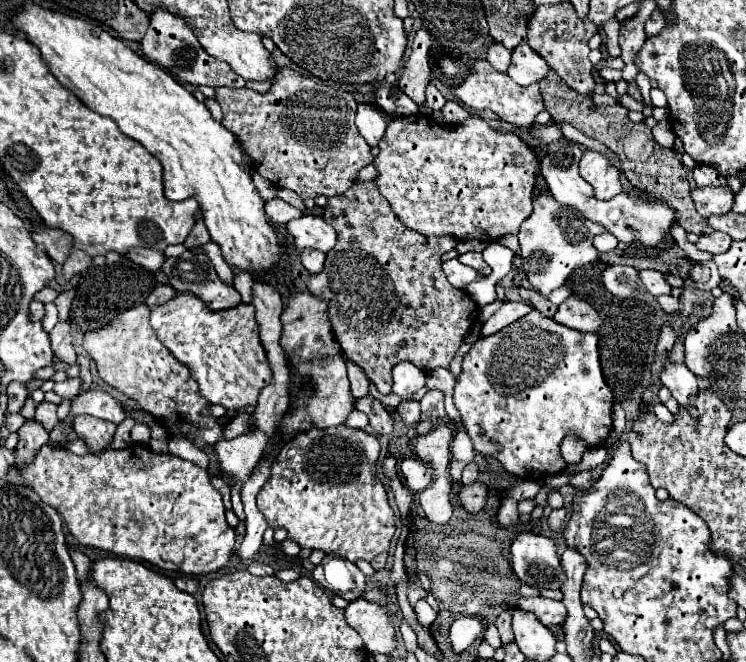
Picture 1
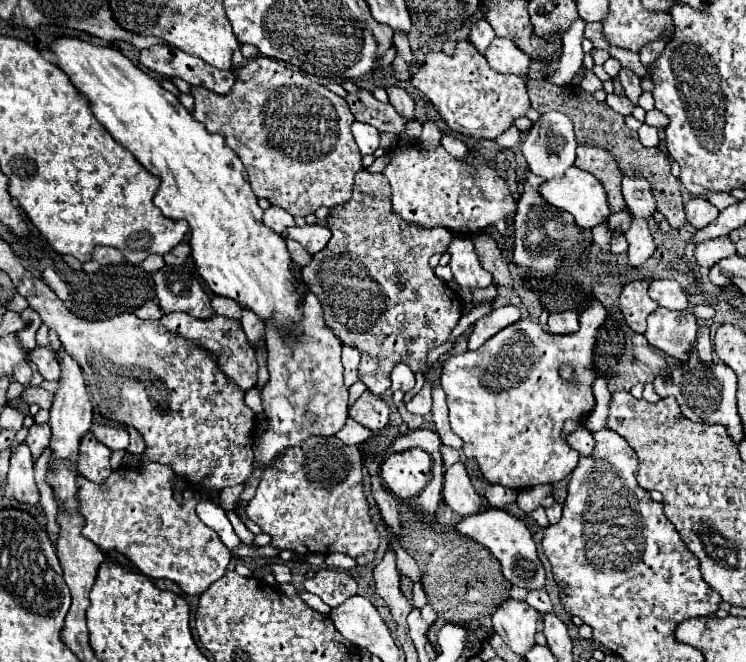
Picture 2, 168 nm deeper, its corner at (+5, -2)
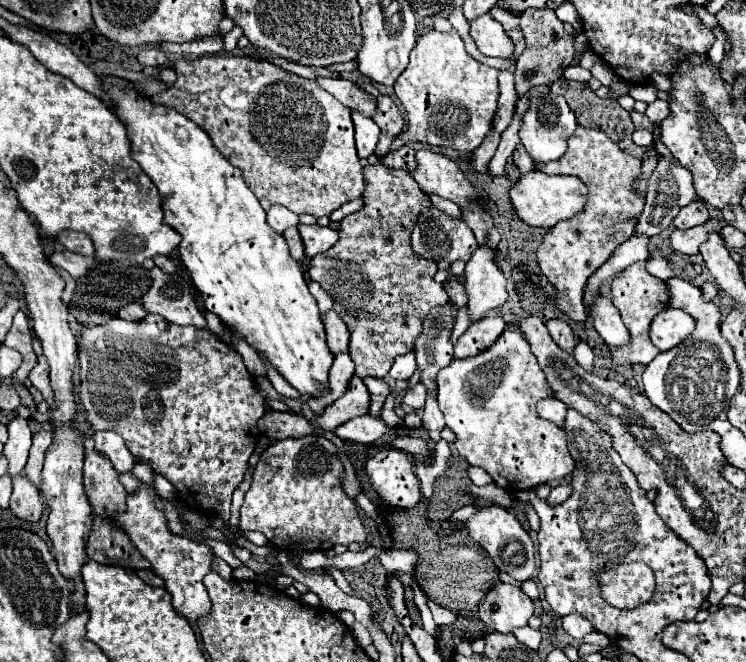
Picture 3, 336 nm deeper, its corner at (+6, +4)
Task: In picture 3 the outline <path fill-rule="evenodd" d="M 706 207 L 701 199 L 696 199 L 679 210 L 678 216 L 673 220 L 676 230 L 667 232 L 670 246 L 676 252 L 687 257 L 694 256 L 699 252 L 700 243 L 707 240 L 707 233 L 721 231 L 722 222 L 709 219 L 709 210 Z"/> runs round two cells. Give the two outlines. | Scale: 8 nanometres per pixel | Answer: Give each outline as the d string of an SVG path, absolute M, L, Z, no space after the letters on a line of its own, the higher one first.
M701 199L693 200L679 210L678 216L673 220L673 225L677 230L689 230L689 228L704 224L710 218L709 210L706 207Z
M709 219L698 227L689 230L672 230L667 232L670 246L676 252L680 252L687 257L698 254L700 243L707 240L707 233L710 231L721 231L722 222L718 219Z

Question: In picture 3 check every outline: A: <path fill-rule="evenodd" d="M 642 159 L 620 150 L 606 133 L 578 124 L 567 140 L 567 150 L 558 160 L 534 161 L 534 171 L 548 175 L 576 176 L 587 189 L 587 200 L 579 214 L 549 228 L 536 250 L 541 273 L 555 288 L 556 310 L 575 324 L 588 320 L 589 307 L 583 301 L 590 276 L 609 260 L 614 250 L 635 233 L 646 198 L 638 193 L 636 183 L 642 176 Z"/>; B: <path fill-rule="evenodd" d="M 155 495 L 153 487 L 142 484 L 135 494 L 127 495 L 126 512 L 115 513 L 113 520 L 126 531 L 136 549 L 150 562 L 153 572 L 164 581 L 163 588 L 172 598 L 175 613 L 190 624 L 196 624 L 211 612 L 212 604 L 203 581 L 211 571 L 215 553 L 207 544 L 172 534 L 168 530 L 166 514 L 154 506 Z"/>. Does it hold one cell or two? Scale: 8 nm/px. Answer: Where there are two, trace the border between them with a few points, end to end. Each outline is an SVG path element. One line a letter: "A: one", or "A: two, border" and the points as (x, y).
A: one
B: one

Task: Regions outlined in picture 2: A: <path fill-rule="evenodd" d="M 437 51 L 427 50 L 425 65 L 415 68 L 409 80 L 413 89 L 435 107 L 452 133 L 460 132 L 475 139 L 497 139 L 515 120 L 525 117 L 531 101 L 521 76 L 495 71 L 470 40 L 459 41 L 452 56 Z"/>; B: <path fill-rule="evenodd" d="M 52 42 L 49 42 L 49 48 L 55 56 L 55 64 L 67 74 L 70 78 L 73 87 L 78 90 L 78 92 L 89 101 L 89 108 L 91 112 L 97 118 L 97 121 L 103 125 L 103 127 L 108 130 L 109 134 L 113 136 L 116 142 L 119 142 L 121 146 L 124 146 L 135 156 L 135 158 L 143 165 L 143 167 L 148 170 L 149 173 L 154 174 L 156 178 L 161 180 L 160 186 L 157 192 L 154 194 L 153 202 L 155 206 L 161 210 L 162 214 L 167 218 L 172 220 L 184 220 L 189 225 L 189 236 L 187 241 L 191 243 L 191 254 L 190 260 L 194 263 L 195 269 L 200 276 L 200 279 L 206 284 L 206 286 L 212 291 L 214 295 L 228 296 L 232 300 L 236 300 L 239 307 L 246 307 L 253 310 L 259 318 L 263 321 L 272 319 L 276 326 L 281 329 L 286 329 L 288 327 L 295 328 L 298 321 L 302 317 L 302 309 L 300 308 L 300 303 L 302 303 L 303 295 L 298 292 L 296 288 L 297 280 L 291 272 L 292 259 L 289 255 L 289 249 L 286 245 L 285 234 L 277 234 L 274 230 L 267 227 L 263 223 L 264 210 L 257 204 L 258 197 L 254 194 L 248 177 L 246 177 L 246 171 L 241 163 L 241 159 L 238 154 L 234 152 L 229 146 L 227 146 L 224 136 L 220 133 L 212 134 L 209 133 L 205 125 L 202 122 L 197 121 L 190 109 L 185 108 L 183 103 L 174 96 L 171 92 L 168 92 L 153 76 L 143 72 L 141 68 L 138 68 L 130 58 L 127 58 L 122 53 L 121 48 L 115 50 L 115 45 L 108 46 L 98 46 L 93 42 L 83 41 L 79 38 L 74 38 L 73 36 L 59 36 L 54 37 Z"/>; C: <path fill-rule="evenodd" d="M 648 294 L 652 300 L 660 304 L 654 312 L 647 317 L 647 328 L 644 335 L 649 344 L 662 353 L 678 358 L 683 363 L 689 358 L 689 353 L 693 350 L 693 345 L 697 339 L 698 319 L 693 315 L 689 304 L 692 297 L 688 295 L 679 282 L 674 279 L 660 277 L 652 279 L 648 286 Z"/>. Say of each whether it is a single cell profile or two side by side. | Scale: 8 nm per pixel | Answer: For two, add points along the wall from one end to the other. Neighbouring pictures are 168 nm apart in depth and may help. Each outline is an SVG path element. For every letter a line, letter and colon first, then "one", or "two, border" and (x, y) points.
A: one
B: one
C: two, border (660, 305), (670, 309), (689, 309)

